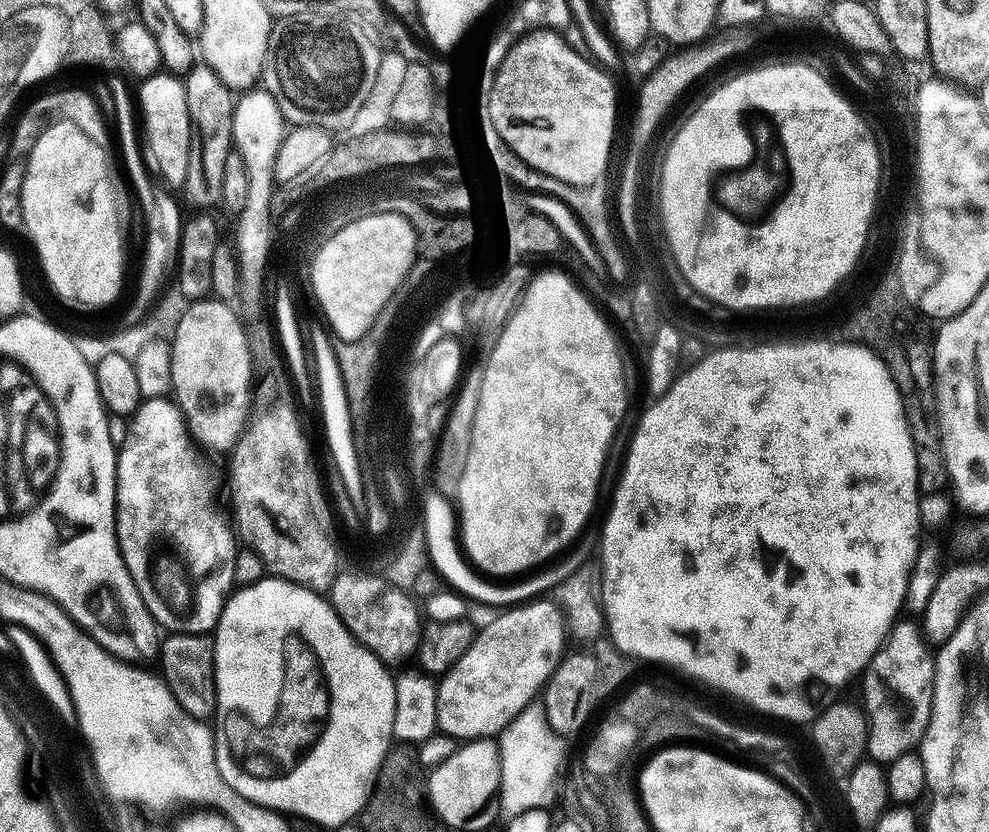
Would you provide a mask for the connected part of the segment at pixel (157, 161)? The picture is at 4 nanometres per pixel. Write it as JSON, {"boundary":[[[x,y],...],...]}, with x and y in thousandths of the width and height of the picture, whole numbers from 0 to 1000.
{"boundary":[[[165,84],[141,97],[140,144],[144,150],[144,184],[149,201],[162,210],[172,225],[185,227],[188,219],[188,195],[192,190],[194,148],[188,127],[188,108],[183,93]]]}

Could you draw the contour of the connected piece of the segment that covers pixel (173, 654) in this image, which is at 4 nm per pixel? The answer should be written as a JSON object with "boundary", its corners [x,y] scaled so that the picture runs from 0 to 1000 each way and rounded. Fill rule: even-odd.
{"boundary":[[[200,760],[167,763],[162,772],[161,798],[164,816],[176,834],[180,849],[198,865],[213,867],[218,858],[218,775],[215,766]]]}

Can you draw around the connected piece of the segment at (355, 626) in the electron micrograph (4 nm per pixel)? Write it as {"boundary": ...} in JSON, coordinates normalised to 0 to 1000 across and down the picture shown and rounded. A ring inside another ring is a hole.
{"boundary":[[[340,691],[334,708],[334,725],[342,743],[354,757],[354,762],[364,774],[368,774],[377,784],[382,792],[393,800],[404,798],[422,787],[425,778],[425,761],[427,758],[427,736],[422,722],[410,708],[400,707],[394,700],[386,700],[377,692],[358,694],[351,691]]]}

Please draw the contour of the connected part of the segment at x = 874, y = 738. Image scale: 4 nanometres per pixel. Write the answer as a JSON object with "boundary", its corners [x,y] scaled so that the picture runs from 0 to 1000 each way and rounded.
{"boundary":[[[907,748],[902,751],[898,768],[884,786],[882,794],[872,809],[874,817],[874,841],[872,850],[878,863],[878,903],[877,907],[885,917],[897,921],[904,911],[912,911],[912,906],[929,900],[930,889],[936,882],[940,858],[942,857],[942,835],[944,834],[944,815],[946,814],[946,796],[940,782],[931,756],[922,750]]]}

